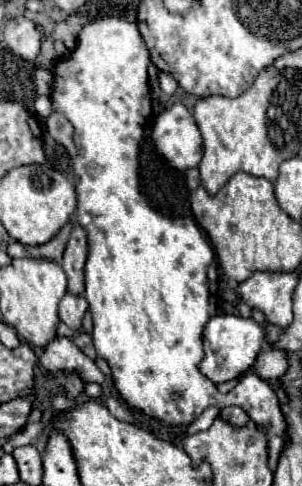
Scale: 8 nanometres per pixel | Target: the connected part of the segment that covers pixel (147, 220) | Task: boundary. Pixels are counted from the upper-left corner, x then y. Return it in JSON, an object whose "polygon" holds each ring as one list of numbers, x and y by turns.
{"polygon":[[106,16,106,18,96,18,92,22,88,22,78,38,76,48,70,52,68,58,62,58,56,68,54,68,54,88,52,88,52,108,56,112,62,112,74,126,74,144,78,148,78,156,74,158,74,178,76,178,76,194,78,194,78,208,76,208,76,222,88,232,88,258,86,258,86,300,90,306,90,314,94,320,94,332,92,332,92,340,94,340,94,348,98,352,98,356,102,356,110,370,112,370,112,378,114,384,118,388,118,392,122,394,122,398,128,402,128,406,142,410,148,416,160,418,162,422,166,422,168,426,176,426,176,424,190,424,192,420,196,420,208,406,242,406,250,418,258,424,258,426,266,426,268,428,268,448,270,448,270,458,268,458,268,466,270,470,276,470,278,466,278,458,282,454,282,450,286,448,286,416,282,412,282,404,278,402,274,390,270,388,268,382,264,382,258,374,250,374,244,376,242,382,238,382,238,388,234,388,228,394,220,394,214,386,214,382,210,382,206,376,202,376,198,372,198,364,204,358,204,350,202,350,202,332,206,322,216,316,216,292,210,290,210,282,206,278,206,268,210,266,210,262,214,260,214,250,212,246,206,242,206,238,202,236,198,224,192,218,166,218,158,212,154,212,140,196,138,190,138,142,142,140,144,134,144,124,152,114,152,100,150,100,150,86,148,86,148,68,150,64,150,54,148,48,138,32,138,26,134,22,128,22,124,18,116,18,116,16]]}

